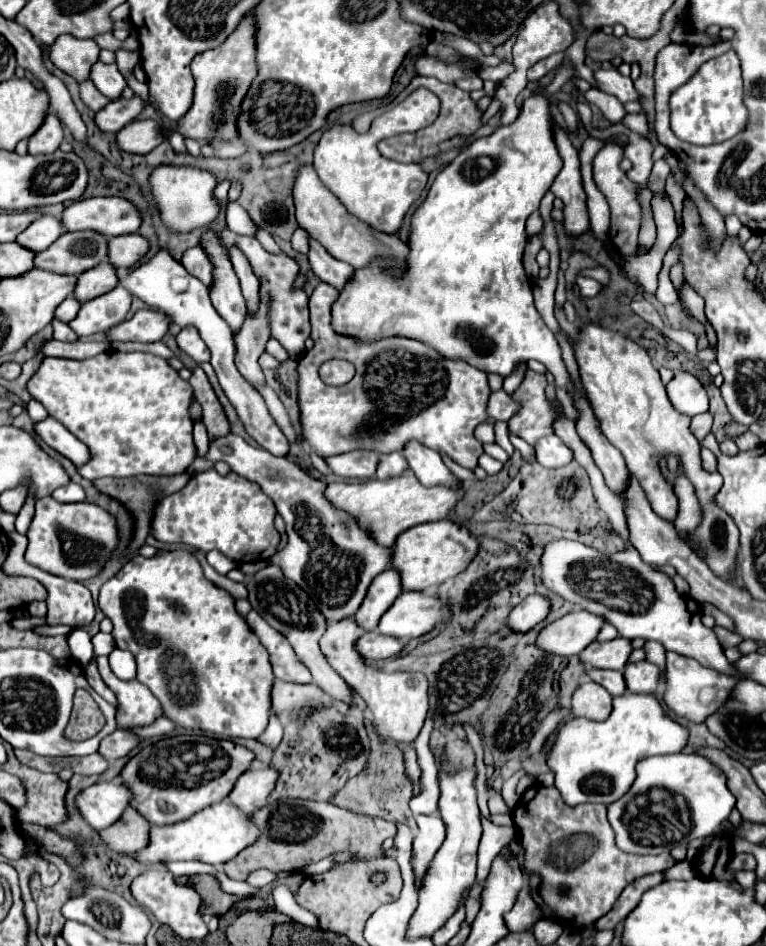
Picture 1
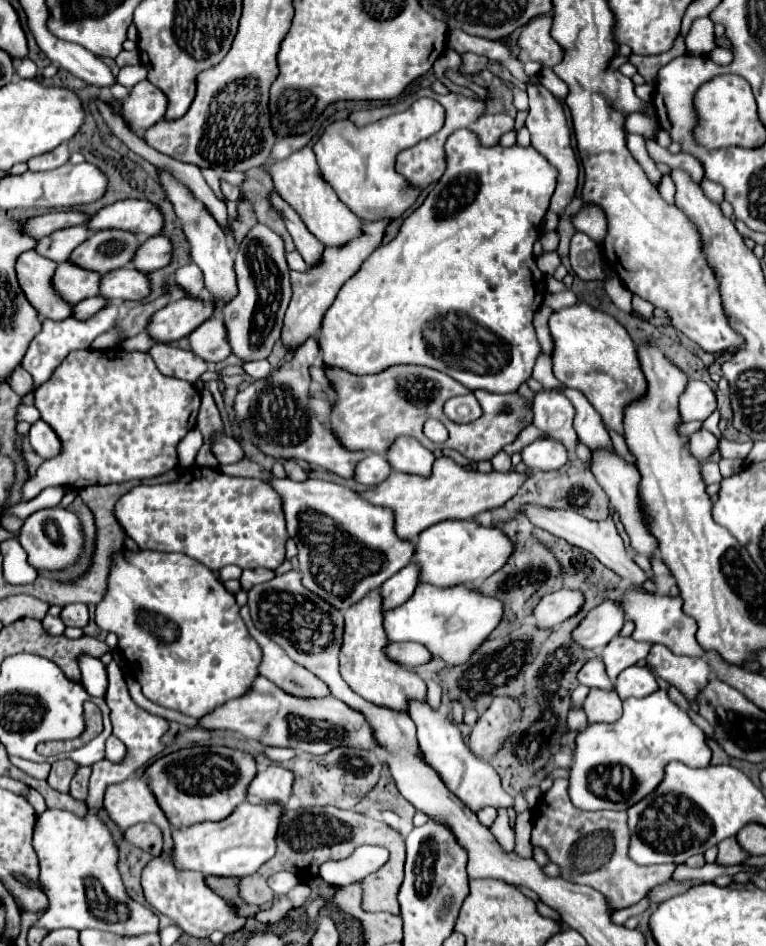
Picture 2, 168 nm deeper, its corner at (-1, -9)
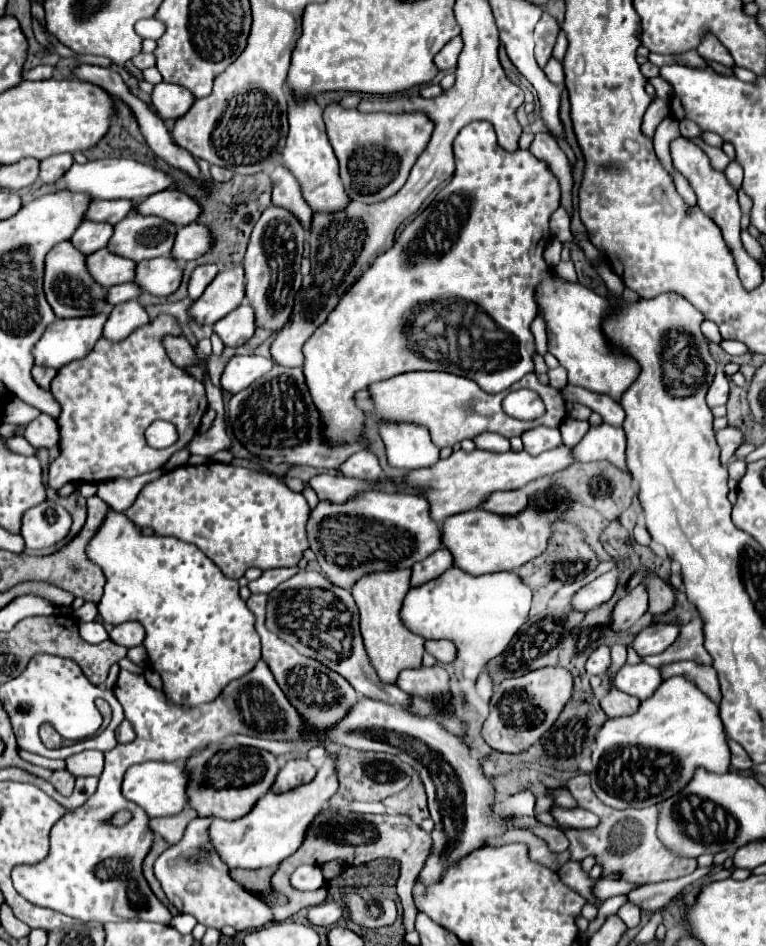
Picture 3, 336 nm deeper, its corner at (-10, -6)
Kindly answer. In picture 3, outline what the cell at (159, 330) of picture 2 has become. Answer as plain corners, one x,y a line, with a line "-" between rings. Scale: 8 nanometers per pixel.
241,264
221,270
215,280
205,288
203,296
189,308
191,318
201,324
215,324
245,298
245,274

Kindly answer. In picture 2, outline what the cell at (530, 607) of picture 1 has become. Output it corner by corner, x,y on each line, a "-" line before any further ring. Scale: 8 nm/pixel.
560,589
556,593
544,595
544,599
540,599
538,607
532,613
536,619
536,627
552,629
552,627
560,625
562,621
576,615
580,611
582,603
584,603
582,593
570,591
570,589

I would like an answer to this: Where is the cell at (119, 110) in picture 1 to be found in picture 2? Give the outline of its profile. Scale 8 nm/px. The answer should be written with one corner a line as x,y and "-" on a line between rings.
140,81
124,99
124,119
132,131
146,131
164,117
166,97
150,81

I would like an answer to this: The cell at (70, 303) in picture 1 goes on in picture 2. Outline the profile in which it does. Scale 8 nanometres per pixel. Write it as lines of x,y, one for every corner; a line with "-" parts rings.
98,295
98,297
88,297
84,301
80,301
78,305
72,307
72,317
74,319
88,319
92,317
96,311
100,311
104,307
104,299

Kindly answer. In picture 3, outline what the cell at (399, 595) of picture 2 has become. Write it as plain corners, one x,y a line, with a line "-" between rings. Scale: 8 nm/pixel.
443,546
437,552
433,552
429,558
421,560
421,564
413,566
413,576
411,576
411,586
425,584
427,580
433,580
441,576
445,570
453,566
453,556
449,556
449,550

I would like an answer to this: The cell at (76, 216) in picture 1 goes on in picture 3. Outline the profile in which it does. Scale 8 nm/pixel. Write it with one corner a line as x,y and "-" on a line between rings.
171,188
171,190
157,192
147,200
139,202
137,212
145,216
161,216
177,226
187,226
201,216
203,208
197,204
195,198
187,196
181,190

